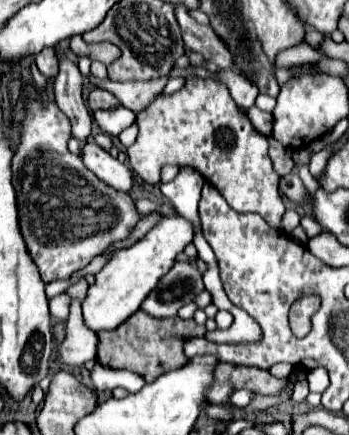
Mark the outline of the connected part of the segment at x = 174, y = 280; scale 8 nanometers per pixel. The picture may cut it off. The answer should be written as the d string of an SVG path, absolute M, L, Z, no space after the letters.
M174 263L174 267L158 281L140 309L152 317L176 317L178 309L204 289L196 263Z

